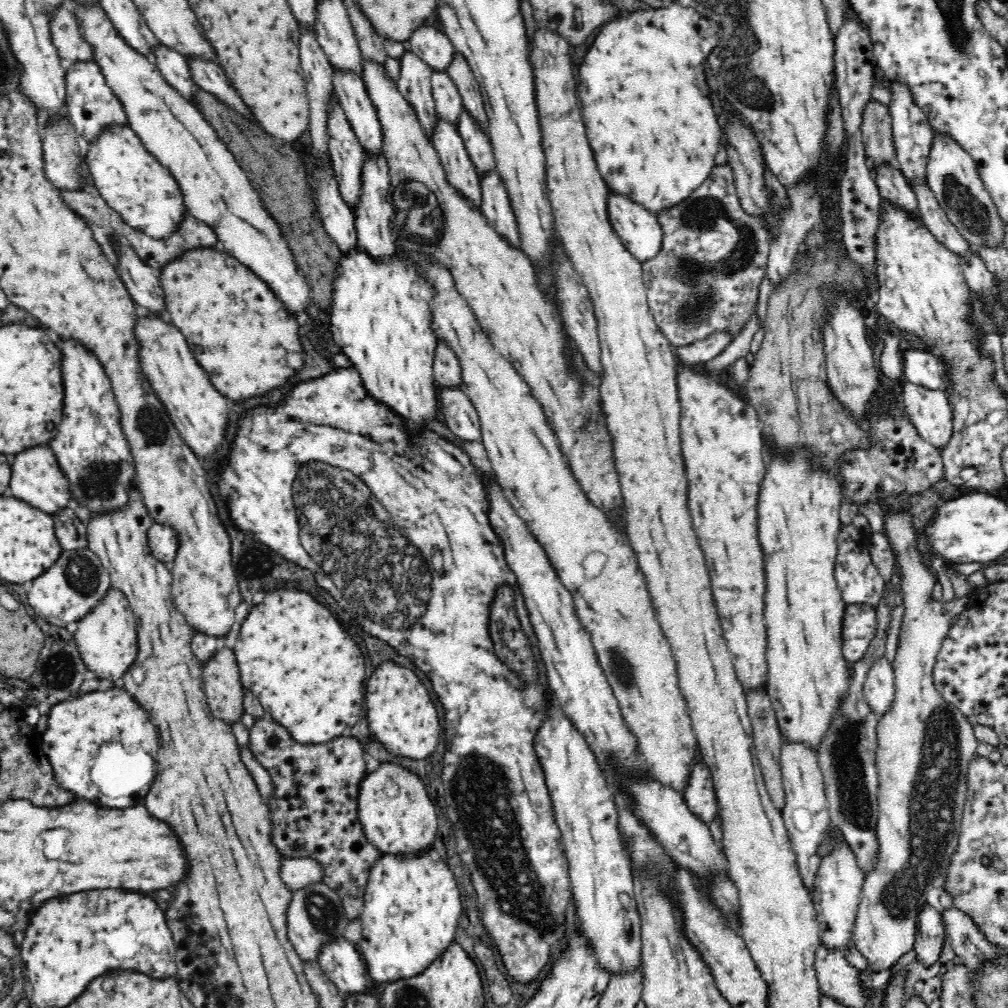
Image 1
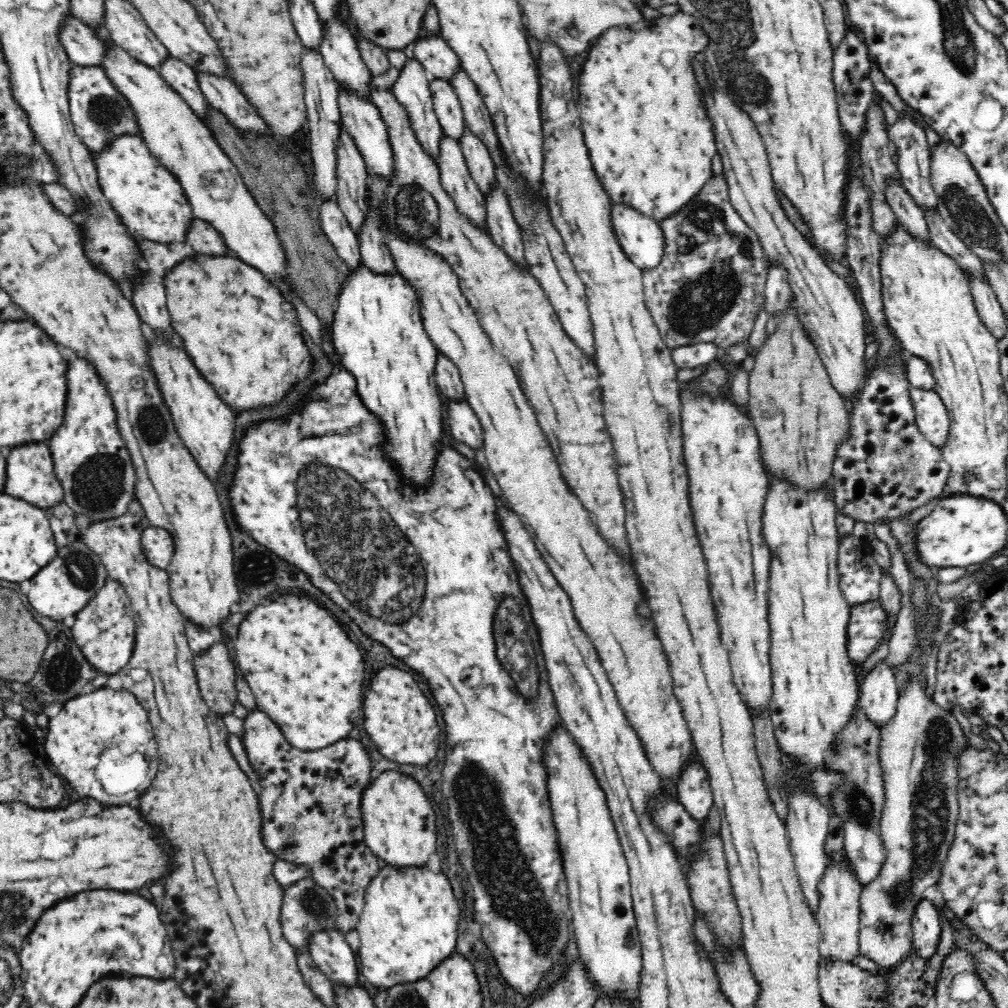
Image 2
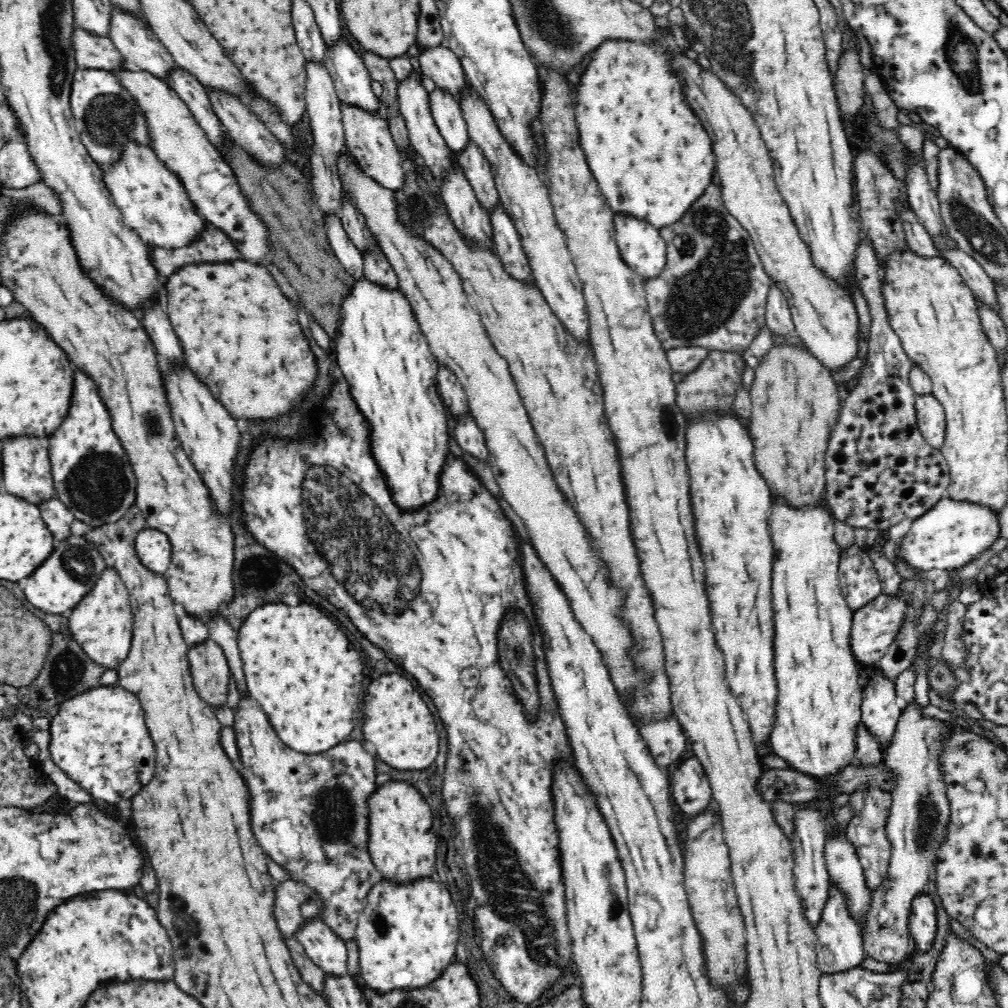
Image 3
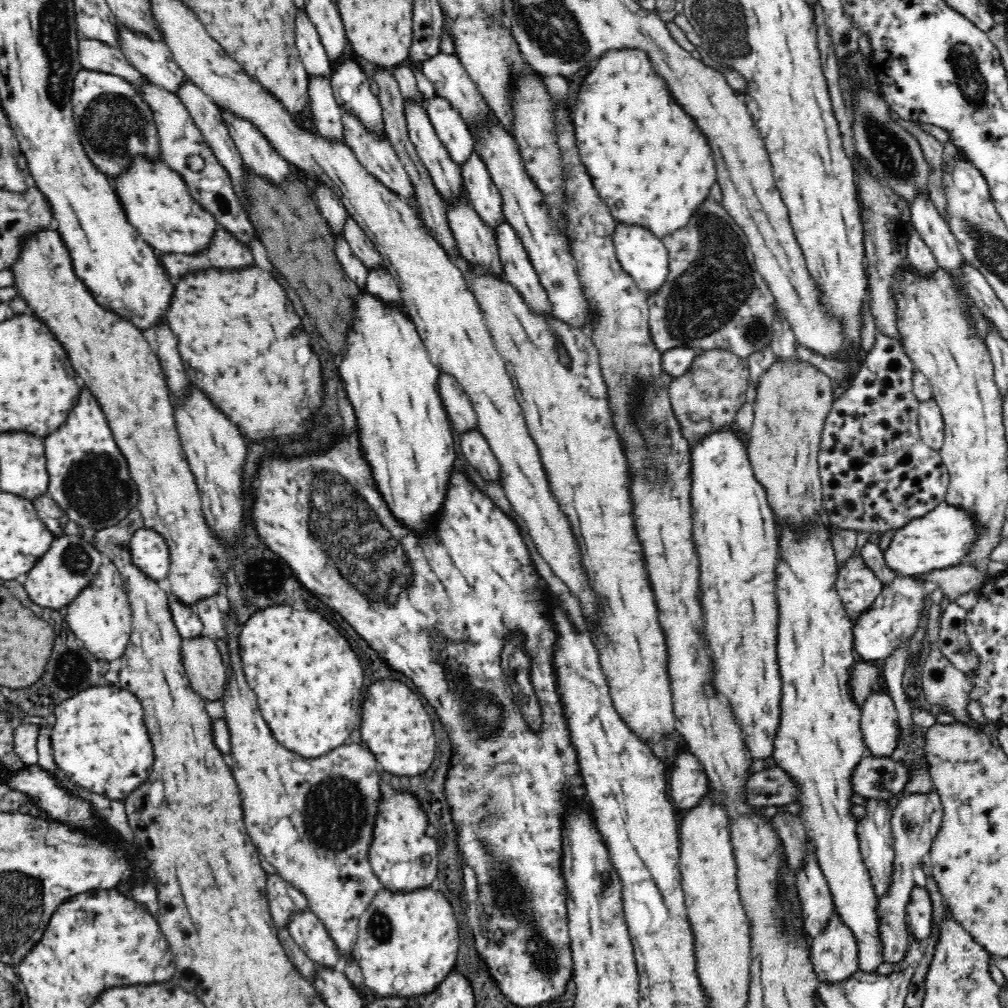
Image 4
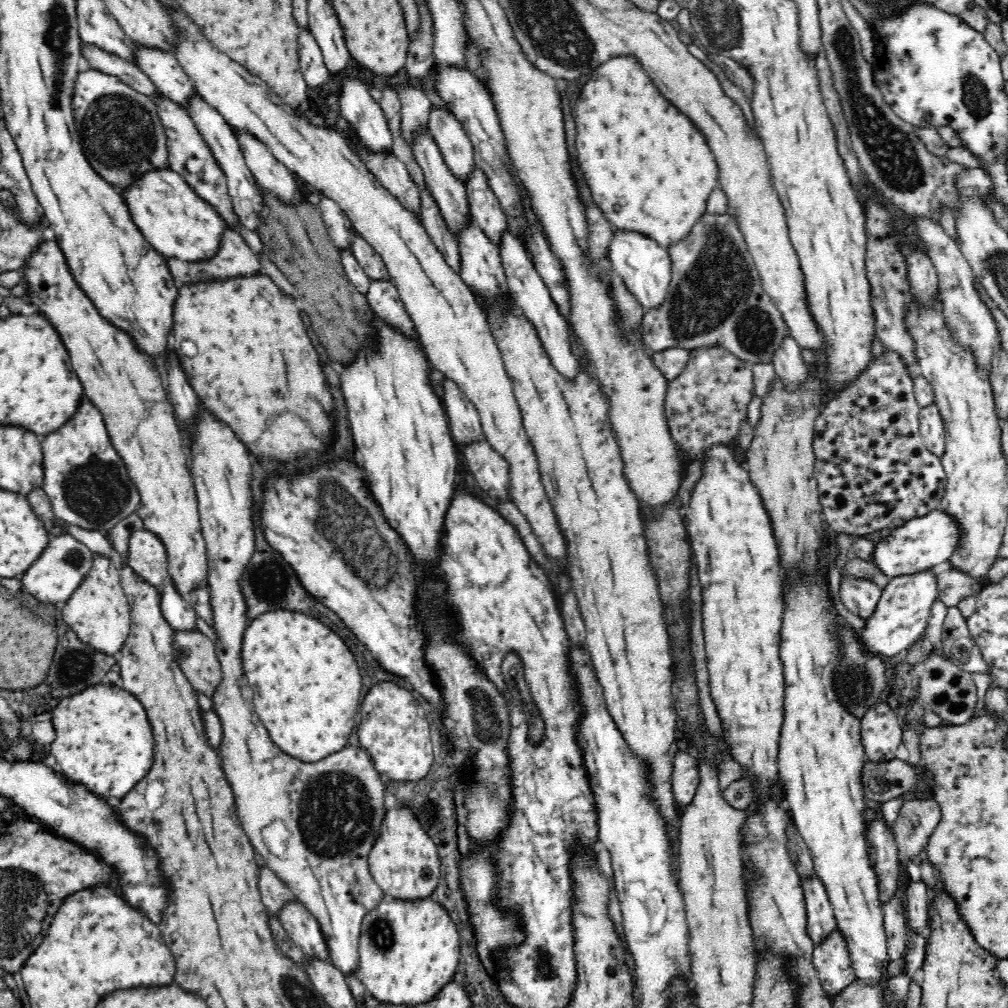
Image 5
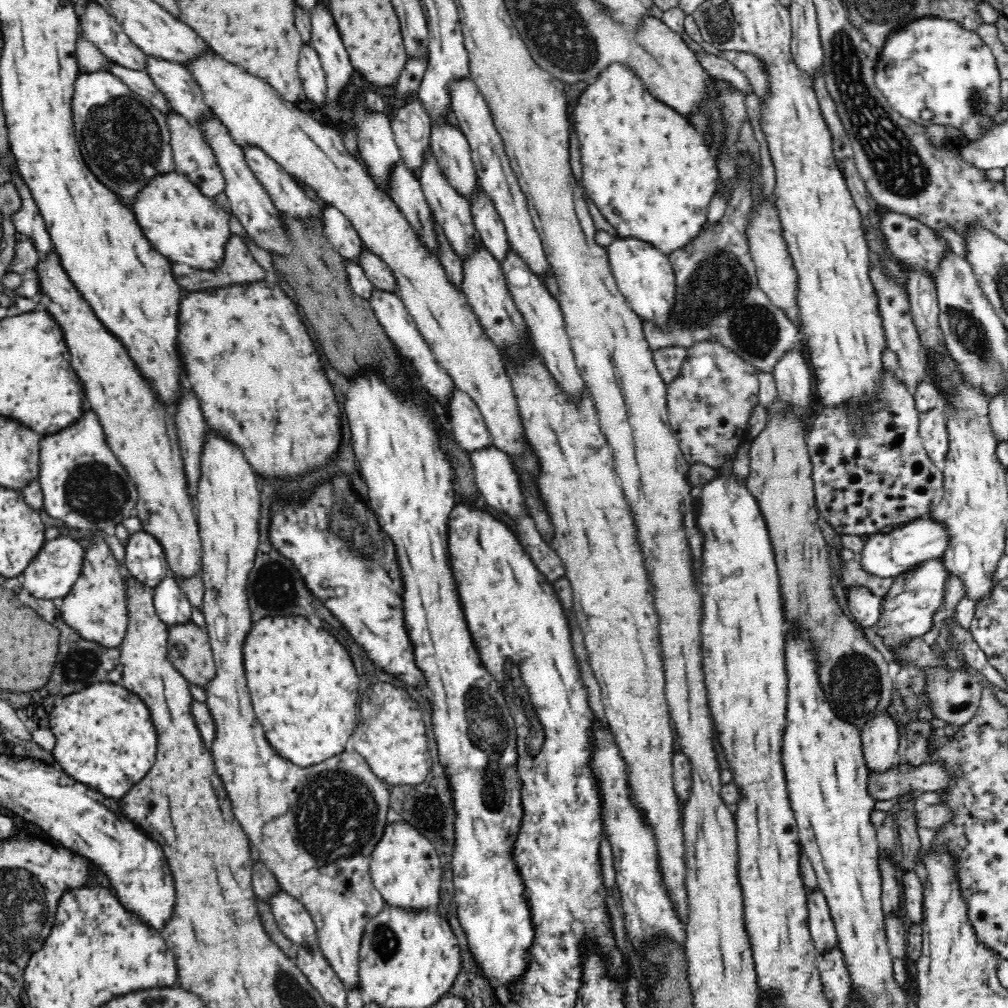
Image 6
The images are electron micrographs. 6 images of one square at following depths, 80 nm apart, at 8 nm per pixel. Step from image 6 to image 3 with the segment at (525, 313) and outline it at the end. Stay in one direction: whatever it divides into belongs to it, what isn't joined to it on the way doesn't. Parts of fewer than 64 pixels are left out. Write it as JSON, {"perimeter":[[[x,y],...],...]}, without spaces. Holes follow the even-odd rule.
{"perimeter":[[[502,203],[496,204],[489,212],[492,226],[494,249],[507,266],[509,274],[519,280],[534,281],[529,260],[525,255],[519,231],[515,228],[511,215]]]}

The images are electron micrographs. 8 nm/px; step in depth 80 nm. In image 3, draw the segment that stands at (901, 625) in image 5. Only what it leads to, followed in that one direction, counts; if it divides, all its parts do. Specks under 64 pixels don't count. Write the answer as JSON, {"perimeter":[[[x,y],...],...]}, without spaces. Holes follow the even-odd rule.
{"perimeter":[[[900,590],[898,596],[894,596],[894,598],[880,594],[880,596],[877,596],[868,604],[853,611],[849,645],[853,657],[857,661],[877,665],[879,658],[884,656],[886,648],[894,640],[894,635],[902,624],[904,609],[906,607],[905,598],[903,598]]]}

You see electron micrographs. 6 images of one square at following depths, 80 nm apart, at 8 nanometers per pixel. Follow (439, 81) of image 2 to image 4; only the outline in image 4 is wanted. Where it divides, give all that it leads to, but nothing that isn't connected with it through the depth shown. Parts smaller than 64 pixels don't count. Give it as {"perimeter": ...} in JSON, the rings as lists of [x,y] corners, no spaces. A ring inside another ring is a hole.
{"perimeter":[[[438,94],[425,99],[425,107],[436,134],[450,151],[452,161],[461,165],[473,150],[473,136],[462,113],[452,106],[450,99]]]}

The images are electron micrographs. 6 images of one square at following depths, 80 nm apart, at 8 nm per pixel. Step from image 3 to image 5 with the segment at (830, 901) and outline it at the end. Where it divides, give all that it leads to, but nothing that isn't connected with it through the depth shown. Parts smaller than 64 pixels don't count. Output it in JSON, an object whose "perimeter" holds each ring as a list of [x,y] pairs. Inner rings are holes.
{"perimeter":[[[838,926],[813,946],[812,965],[827,996],[835,995],[855,978],[850,947]]]}

